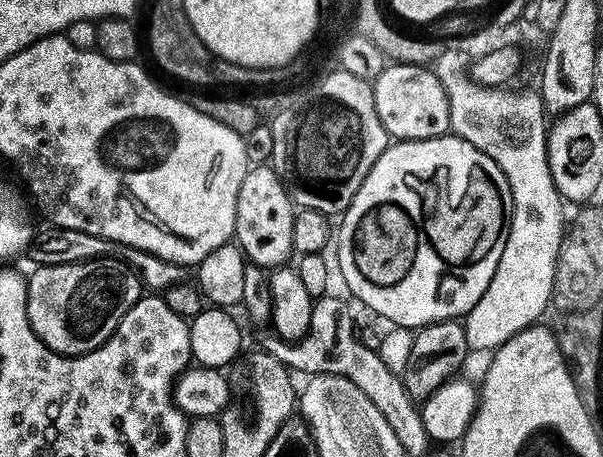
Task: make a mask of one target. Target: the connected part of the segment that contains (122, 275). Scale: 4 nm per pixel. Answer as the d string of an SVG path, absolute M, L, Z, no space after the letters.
M100 256L74 264L42 264L27 276L27 318L31 330L52 352L82 356L95 350L119 326L121 319L143 295L141 277L116 256Z

